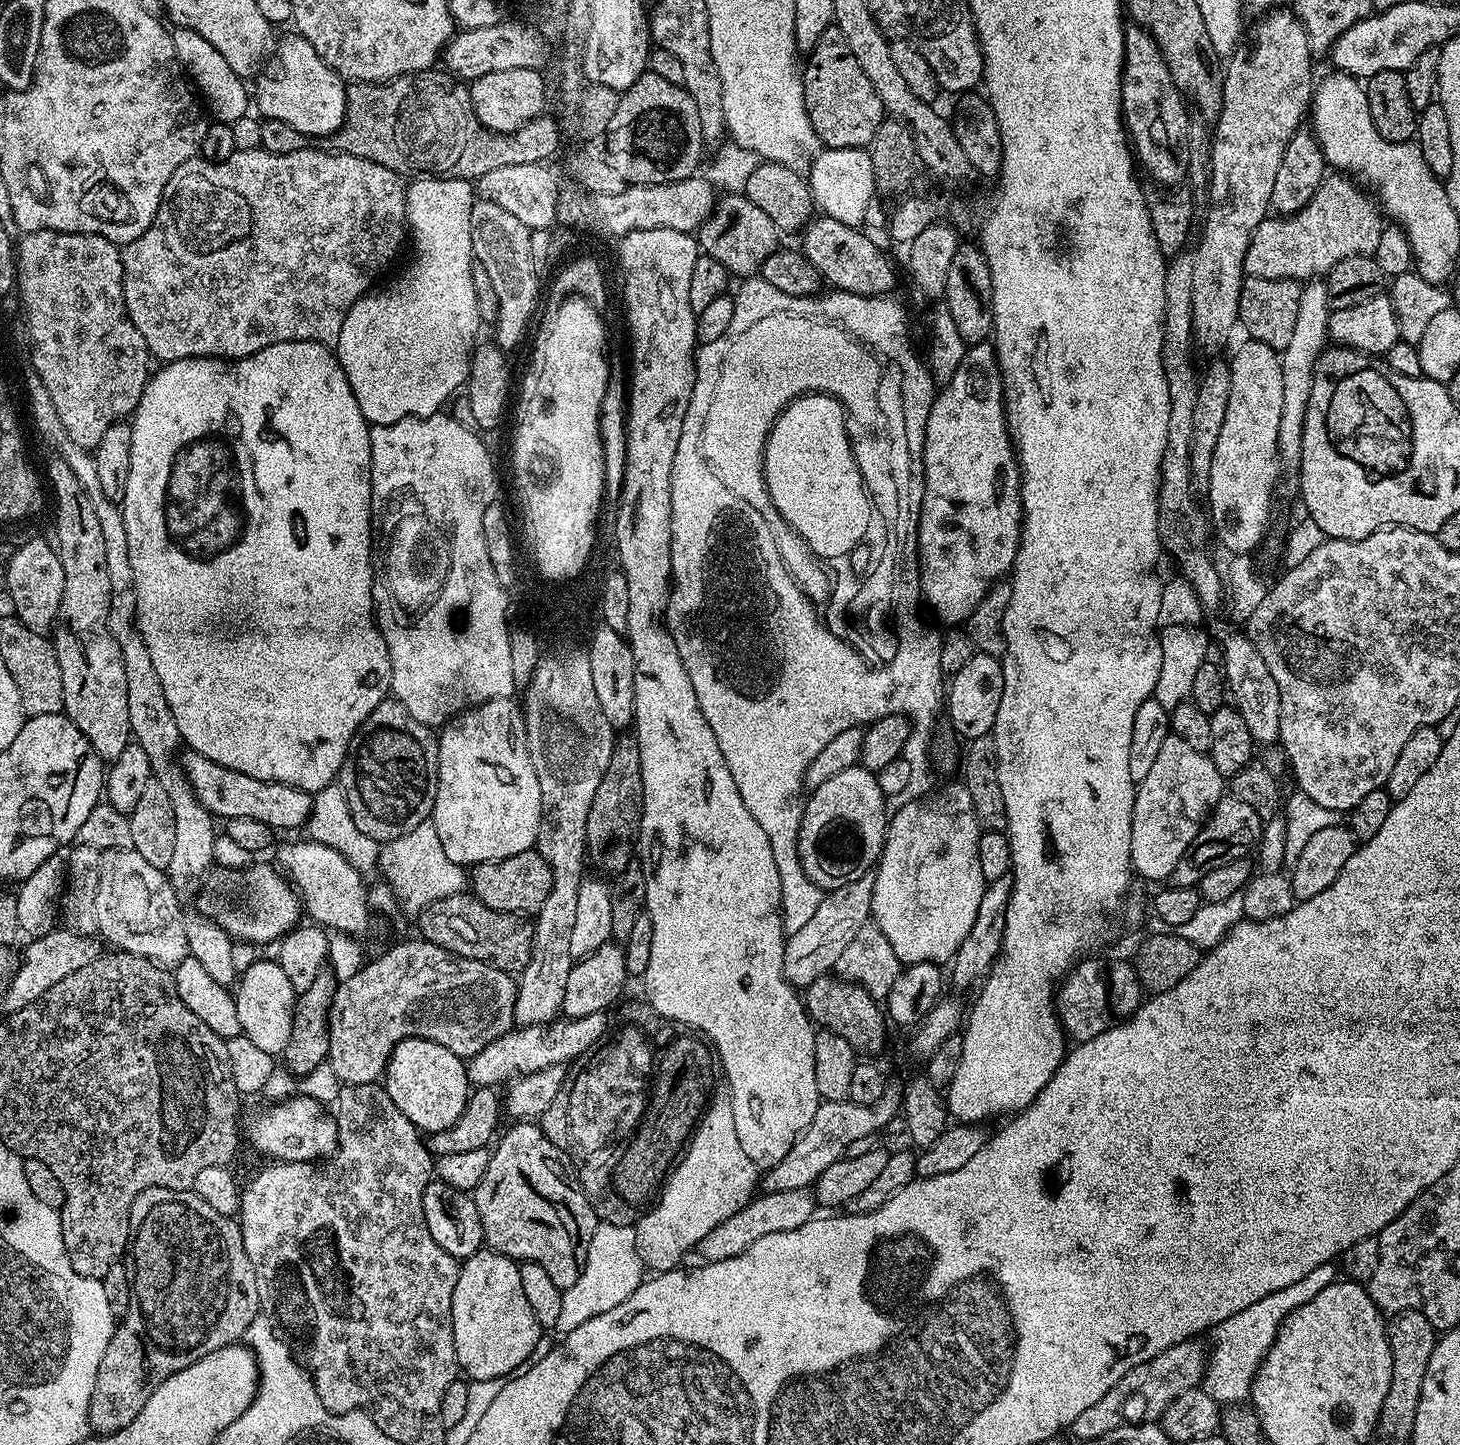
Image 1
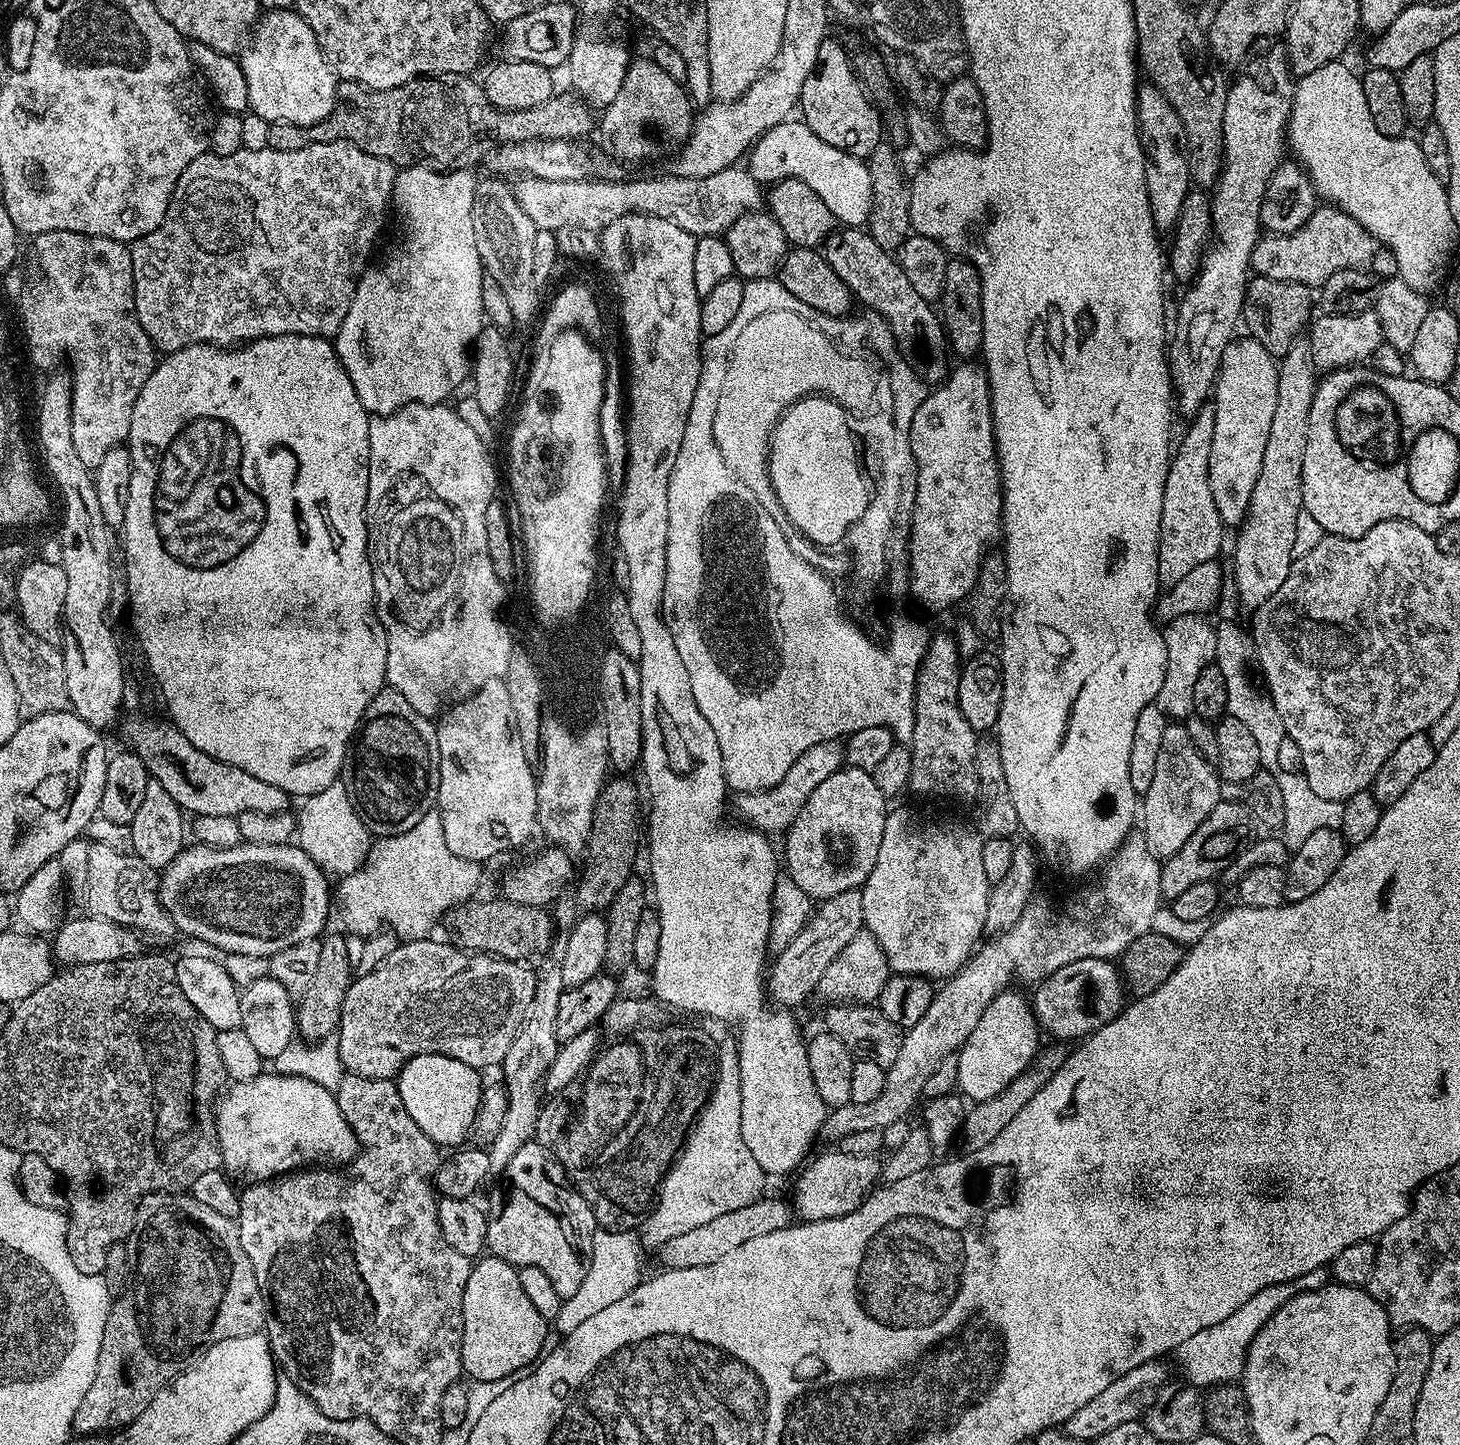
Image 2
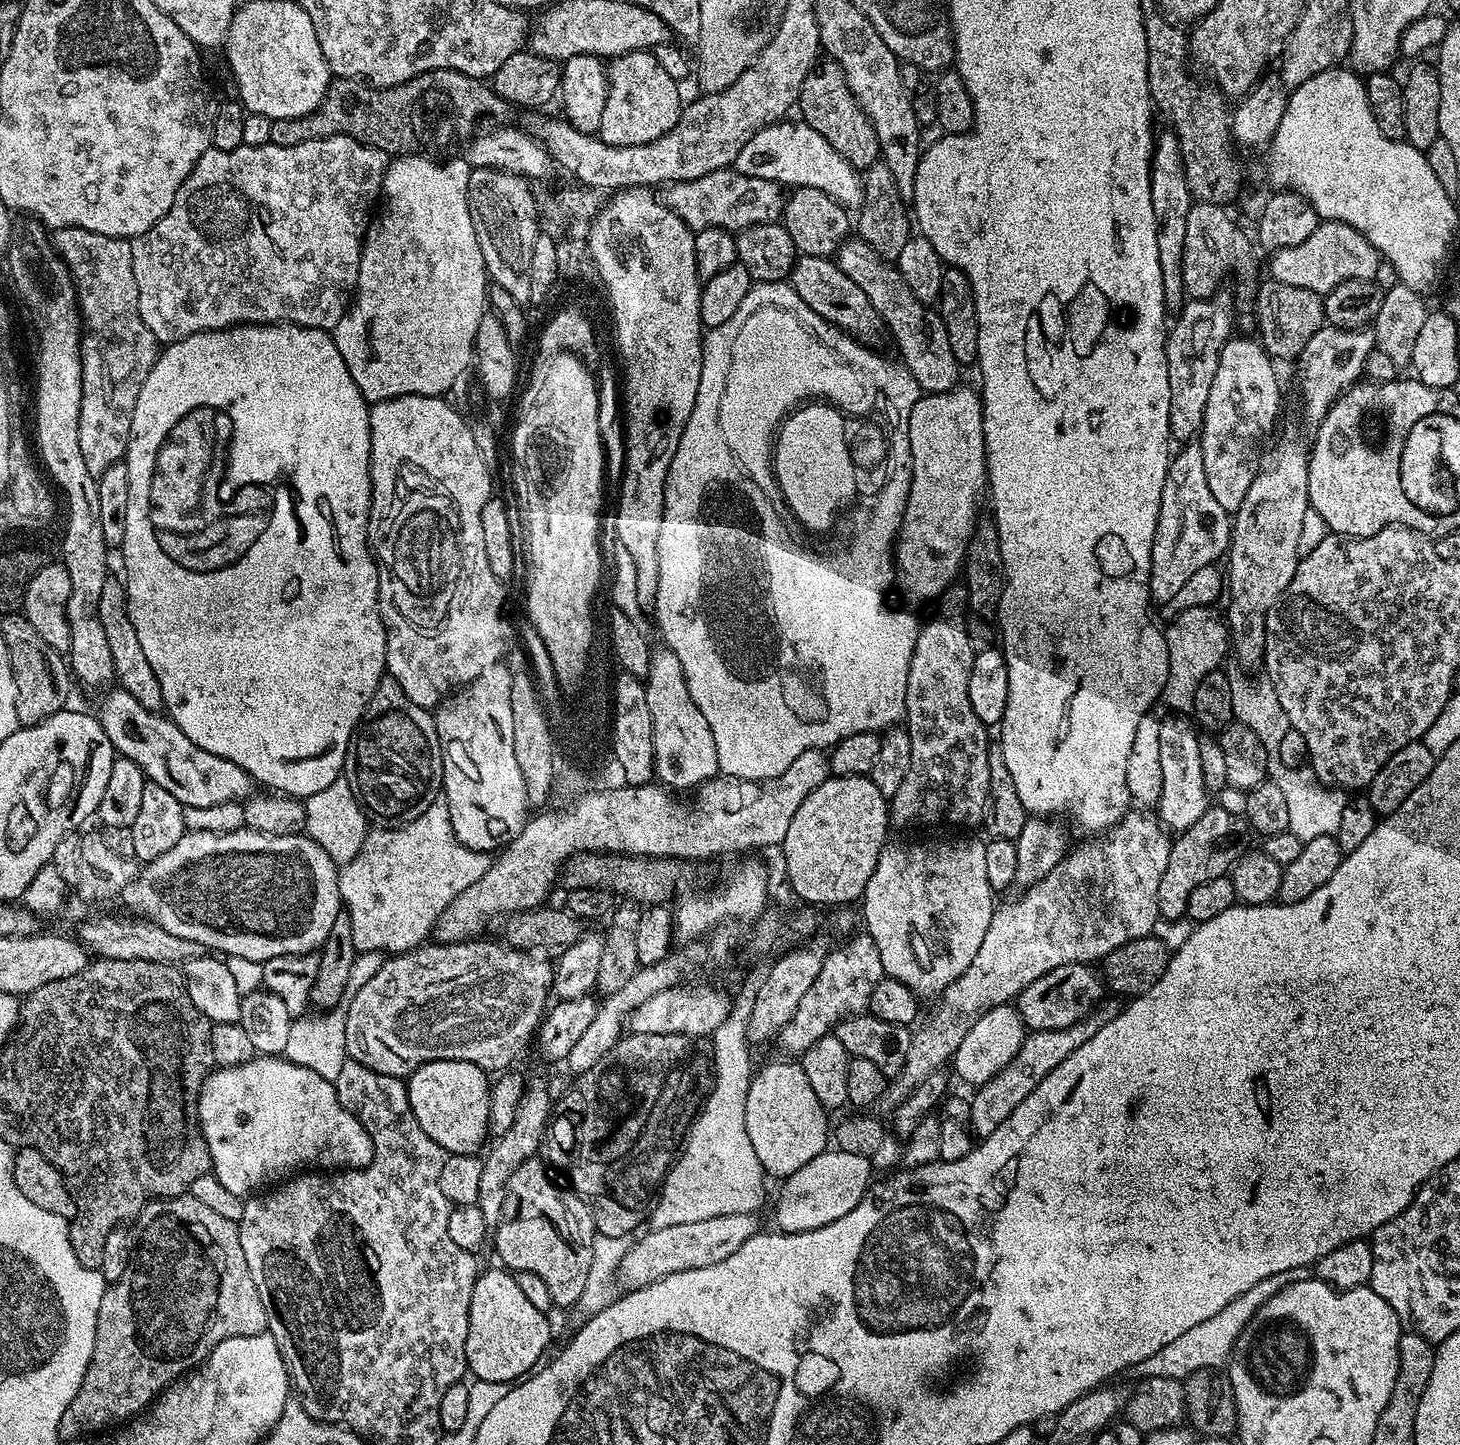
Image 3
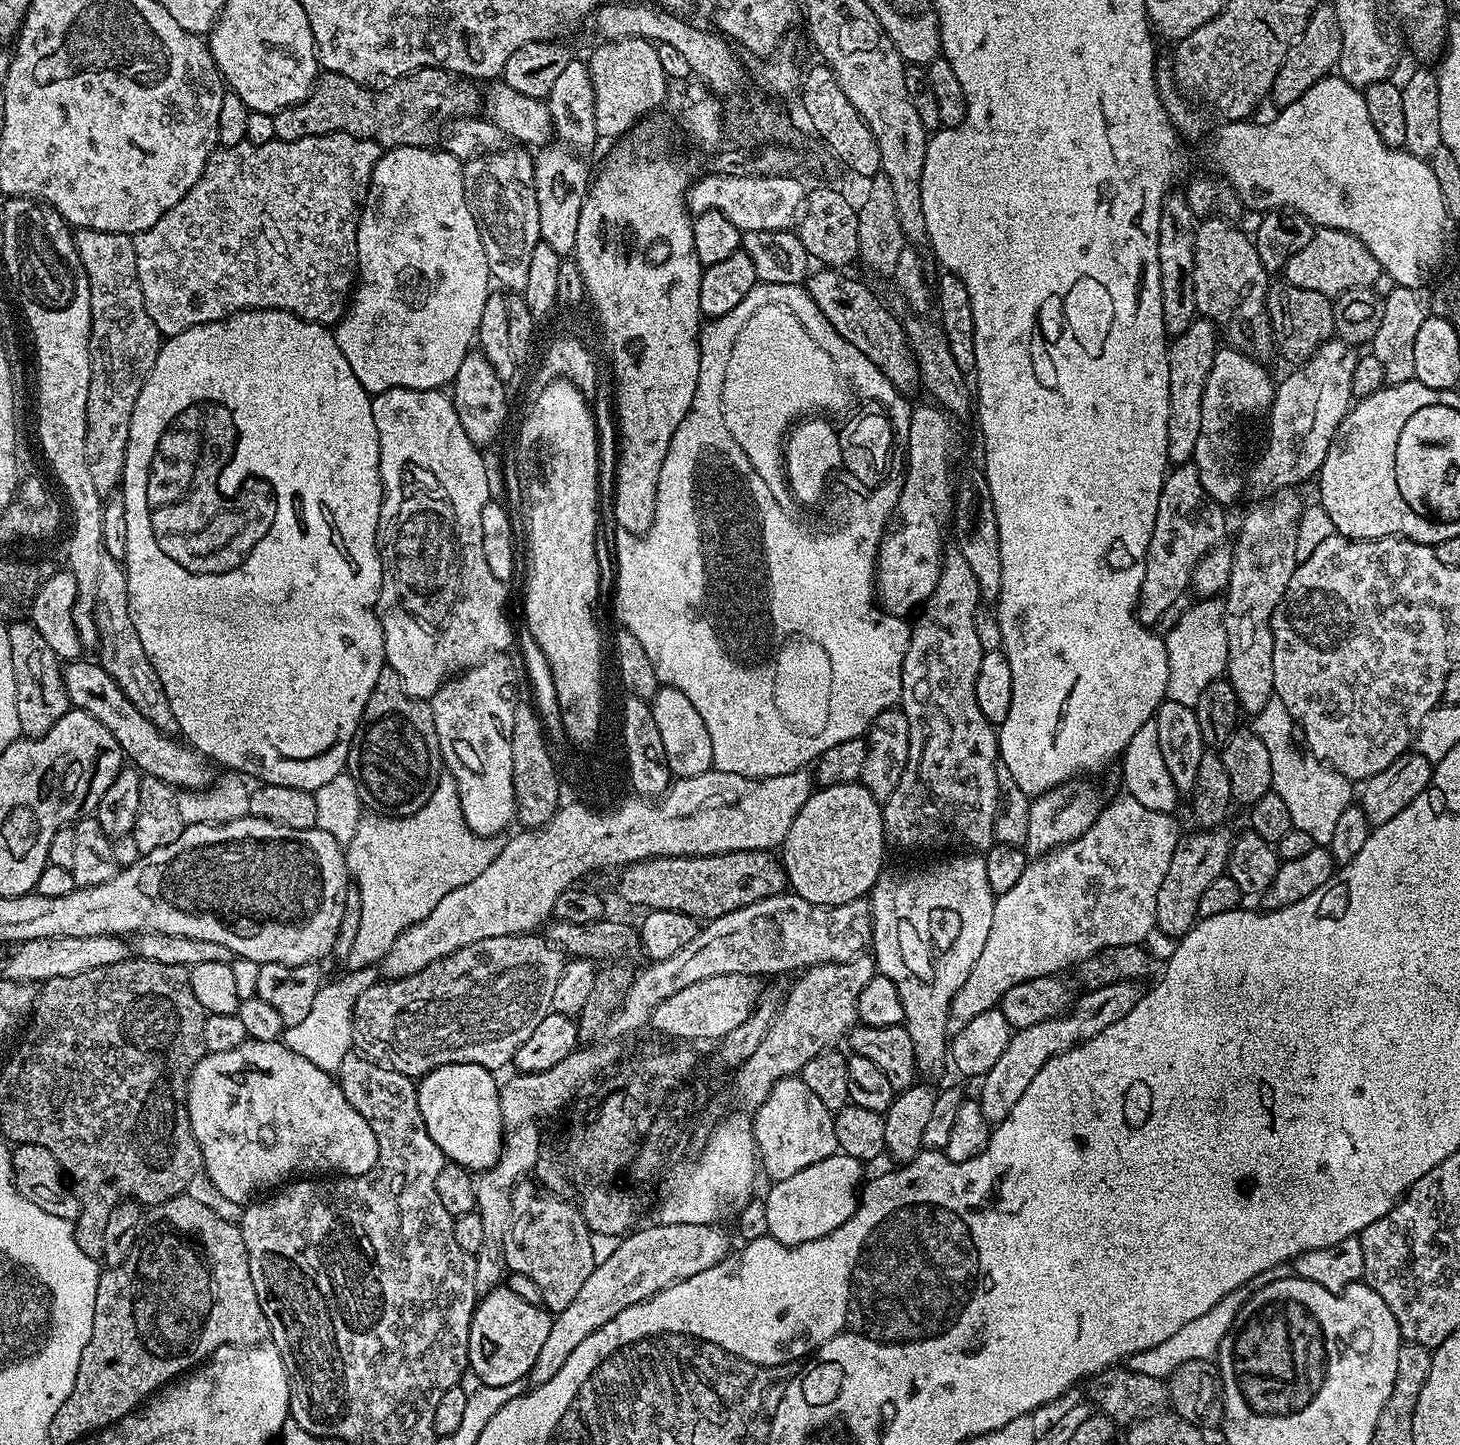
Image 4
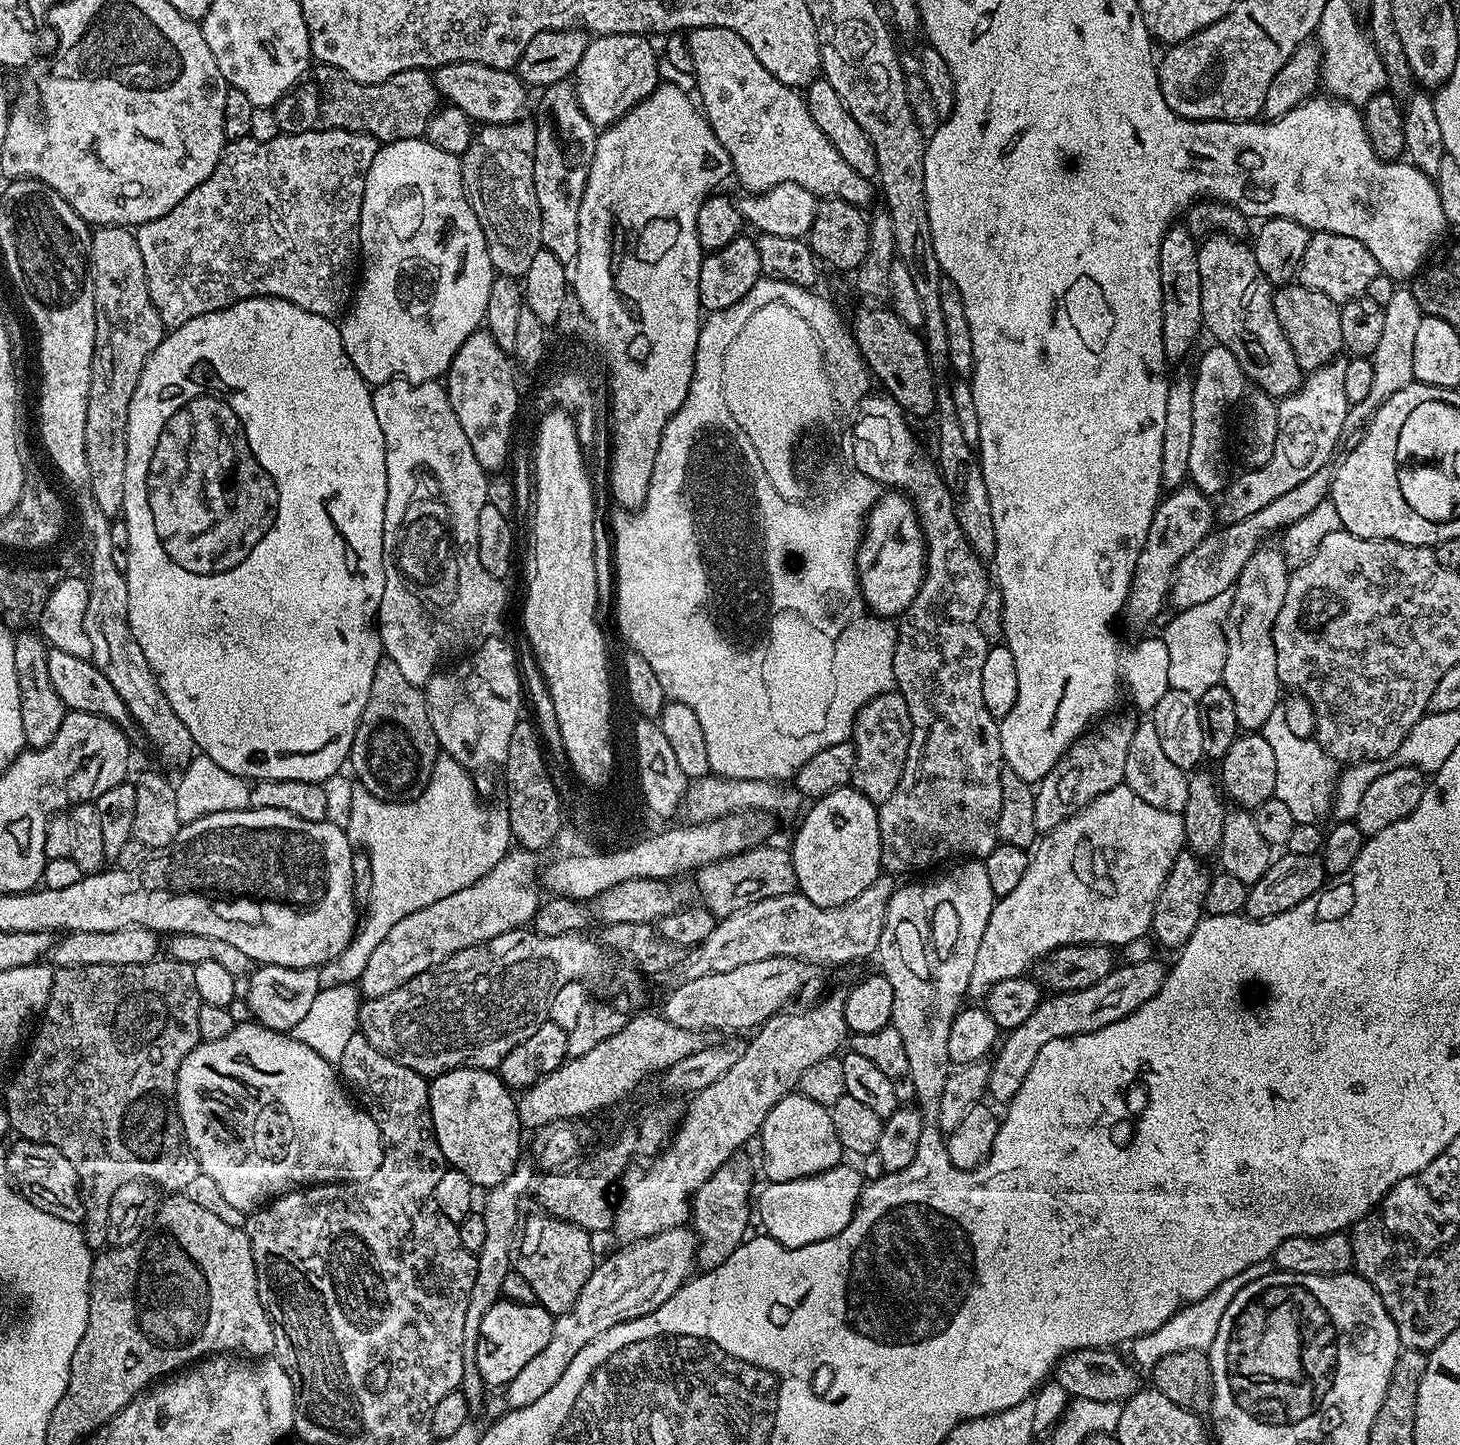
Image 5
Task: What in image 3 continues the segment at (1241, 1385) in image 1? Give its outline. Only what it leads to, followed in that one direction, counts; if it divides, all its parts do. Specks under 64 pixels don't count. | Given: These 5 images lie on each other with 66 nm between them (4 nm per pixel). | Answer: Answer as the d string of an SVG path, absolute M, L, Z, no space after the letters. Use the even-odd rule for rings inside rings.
M1286 1272L1274 1274L1274 1278L1262 1278L1262 1282L1250 1286L1250 1290L1246 1290L1246 1294L1238 1294L1238 1298L1234 1298L1234 1302L1230 1302L1224 1309L1218 1310L1218 1314L1214 1314L1214 1318L1206 1318L1206 1322L1198 1322L1198 1326L1186 1330L1186 1334L1174 1338L1174 1342L1162 1346L1162 1350L1158 1350L1158 1354L1150 1354L1150 1358L1146 1358L1146 1362L1138 1362L1131 1368L1131 1375L1136 1375L1136 1378L1161 1376L1183 1382L1196 1372L1223 1369L1232 1354L1232 1348L1235 1346L1237 1338L1240 1337L1245 1326L1252 1321L1252 1315L1270 1297L1278 1294L1278 1290L1285 1288L1289 1282L1290 1276Z

